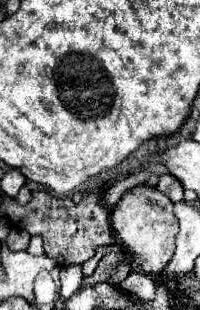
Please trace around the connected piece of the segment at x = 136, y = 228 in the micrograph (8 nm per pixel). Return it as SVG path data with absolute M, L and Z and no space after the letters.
M137 186L125 192L111 212L111 226L117 232L117 240L123 244L125 256L133 268L149 276L163 272L175 248L175 234L179 230L173 214L173 202L167 196L149 186Z

